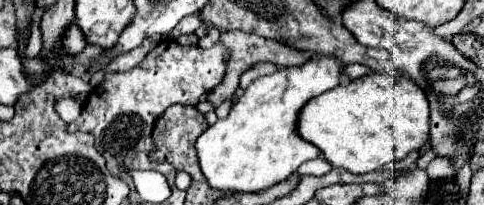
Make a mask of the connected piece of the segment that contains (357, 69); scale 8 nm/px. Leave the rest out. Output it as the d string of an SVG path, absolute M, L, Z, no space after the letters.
M351 64L351 66L345 66L343 68L343 76L347 76L349 80L361 78L365 74L371 74L371 70L367 70L367 66L363 66L363 64Z

